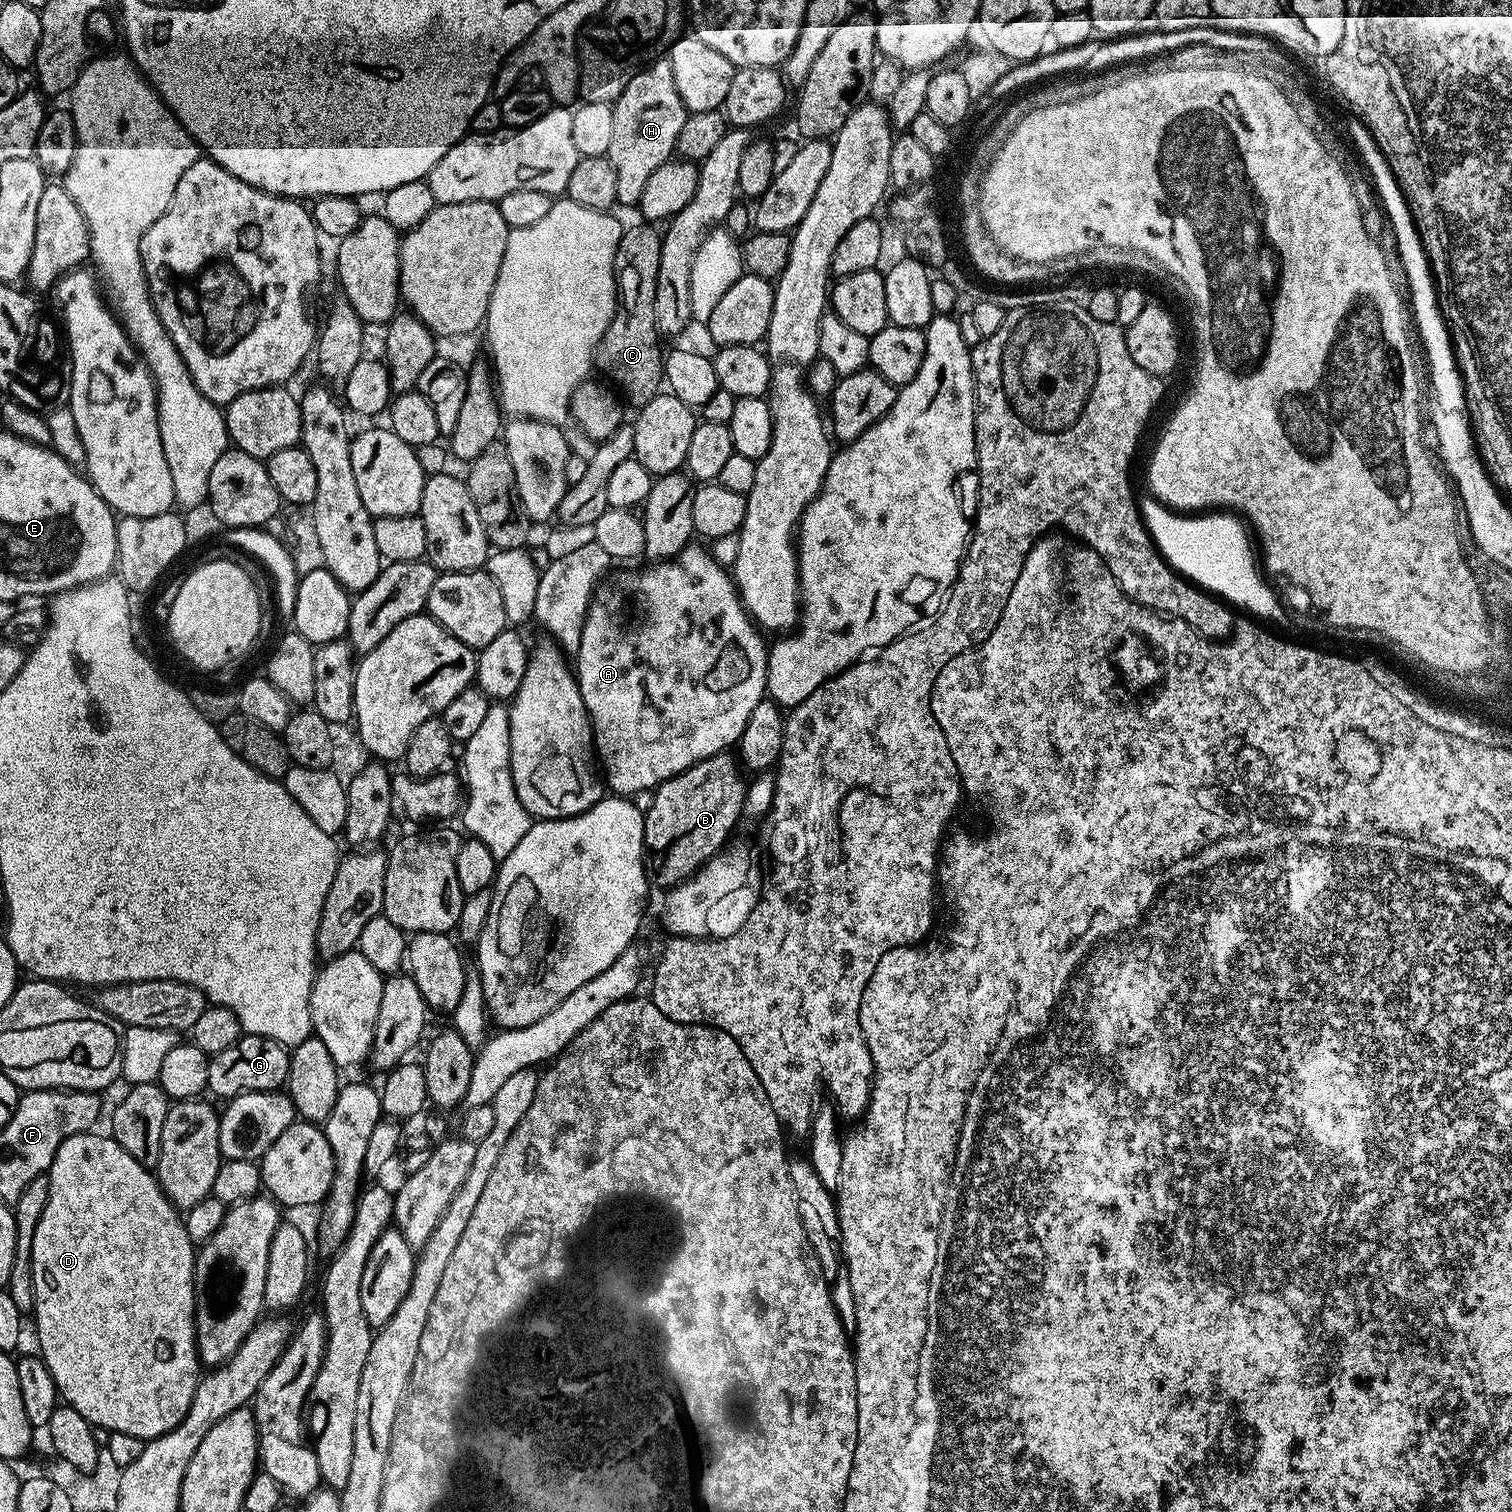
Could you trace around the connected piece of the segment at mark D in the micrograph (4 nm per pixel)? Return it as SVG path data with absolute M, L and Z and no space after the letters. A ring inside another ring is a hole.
M95 1131L79 1132L62 1142L54 1154L54 1162L46 1173L50 1182L50 1198L46 1202L46 1210L42 1210L42 1218L38 1218L38 1226L34 1230L32 1243L32 1277L34 1278L34 1317L36 1316L36 1340L40 1343L38 1355L56 1383L56 1391L63 1403L72 1411L82 1414L89 1425L107 1428L109 1432L134 1434L134 1438L142 1441L153 1440L178 1426L182 1418L190 1410L190 1402L194 1398L196 1382L202 1375L200 1355L196 1353L196 1295L194 1294L194 1274L196 1273L196 1252L194 1241L188 1236L184 1225L184 1216L168 1201L168 1195L160 1189L156 1181L155 1171L136 1158L126 1154L122 1146L112 1139L111 1135L95 1136ZM40 1264L44 1264L44 1300L40 1300ZM92 1272L100 1272L100 1276L112 1276L112 1284L104 1284L104 1288L112 1288L112 1300L84 1300L84 1288L92 1292L92 1284L84 1284L84 1276L92 1276ZM168 1272L168 1280L172 1280L172 1300L116 1300L116 1292L124 1296L124 1292L132 1292L132 1288L140 1288L140 1280L144 1284L152 1284L152 1276L160 1280Z

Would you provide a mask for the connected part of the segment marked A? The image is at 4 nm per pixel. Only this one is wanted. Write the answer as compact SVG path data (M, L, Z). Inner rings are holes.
M700 542L688 543L670 560L648 562L645 563L645 568L640 568L637 572L622 573L616 580L616 588L606 589L604 596L597 595L592 605L588 607L588 616L584 619L580 649L574 653L576 680L580 684L582 702L592 722L592 742L603 779L607 787L608 784L612 787L609 789L613 793L625 798L635 797L635 792L651 793L659 784L674 778L682 770L694 766L700 760L731 749L739 741L742 730L746 730L746 718L750 718L754 706L758 706L758 702L766 696L768 648L766 643L764 644L765 637L745 610L740 593L736 590L736 581L730 575L729 569L720 565L703 543L700 543L701 545L696 543ZM627 599L632 600L633 606L636 607L636 617L628 616Z

